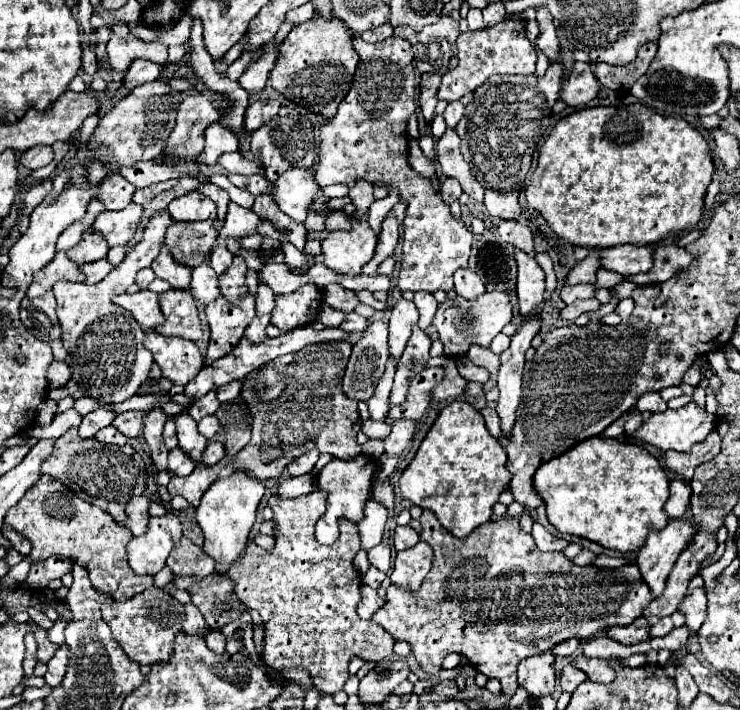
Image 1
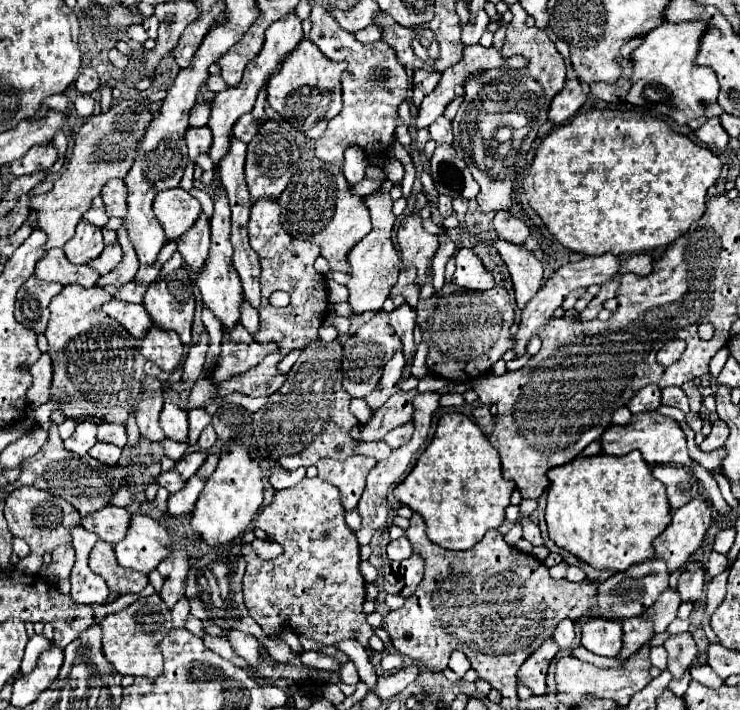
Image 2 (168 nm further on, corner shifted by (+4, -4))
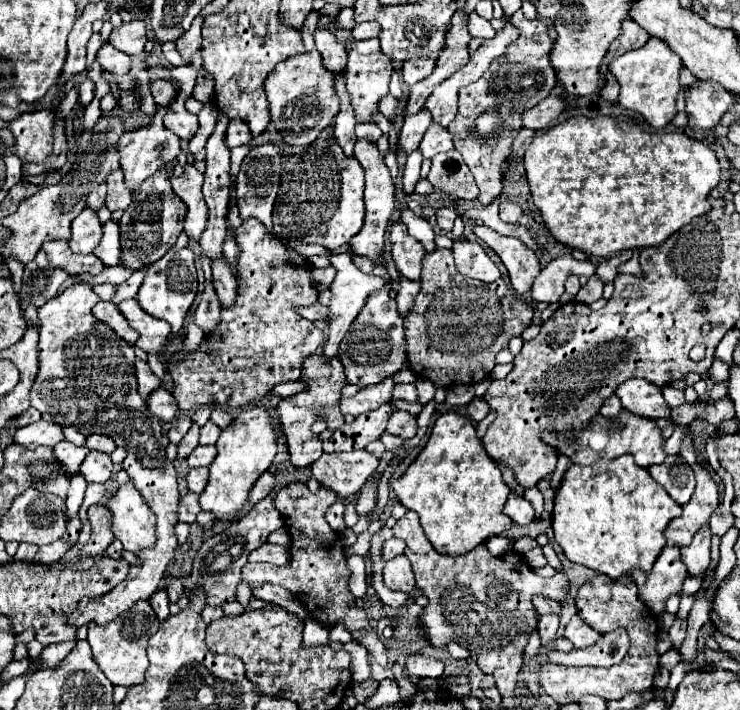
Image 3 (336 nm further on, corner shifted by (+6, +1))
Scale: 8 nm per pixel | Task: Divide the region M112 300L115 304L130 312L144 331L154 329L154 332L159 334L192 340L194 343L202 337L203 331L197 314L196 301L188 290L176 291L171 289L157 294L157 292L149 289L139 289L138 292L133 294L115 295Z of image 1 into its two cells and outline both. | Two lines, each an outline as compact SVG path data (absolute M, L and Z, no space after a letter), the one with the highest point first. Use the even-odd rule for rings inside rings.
M139 289L133 294L122 293L113 296L112 300L130 312L144 331L152 330L165 322L159 305L159 295L149 289Z
M171 289L161 293L159 305L165 322L154 327L154 332L168 337L192 340L194 343L201 339L203 331L196 301L188 290Z

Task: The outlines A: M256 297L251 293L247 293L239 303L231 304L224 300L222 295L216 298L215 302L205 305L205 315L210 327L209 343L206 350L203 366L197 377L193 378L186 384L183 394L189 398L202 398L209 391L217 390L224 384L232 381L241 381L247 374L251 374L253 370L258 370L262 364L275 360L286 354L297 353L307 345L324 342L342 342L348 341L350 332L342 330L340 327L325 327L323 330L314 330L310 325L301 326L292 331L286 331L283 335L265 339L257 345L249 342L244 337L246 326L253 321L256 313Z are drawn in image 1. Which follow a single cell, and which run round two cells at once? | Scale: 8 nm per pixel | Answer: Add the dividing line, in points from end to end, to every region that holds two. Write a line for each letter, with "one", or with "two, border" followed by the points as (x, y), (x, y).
A: two, border (243, 337), (232, 350), (207, 365)

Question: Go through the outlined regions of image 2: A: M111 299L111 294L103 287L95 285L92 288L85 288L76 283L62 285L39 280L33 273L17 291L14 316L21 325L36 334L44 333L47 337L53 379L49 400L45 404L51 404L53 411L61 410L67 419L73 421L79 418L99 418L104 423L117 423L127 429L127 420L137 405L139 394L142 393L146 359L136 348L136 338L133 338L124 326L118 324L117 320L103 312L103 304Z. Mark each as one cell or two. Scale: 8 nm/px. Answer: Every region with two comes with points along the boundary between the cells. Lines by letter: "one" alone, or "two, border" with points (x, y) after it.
A: two, border (64, 285), (59, 293), (48, 303), (49, 316), (44, 332)

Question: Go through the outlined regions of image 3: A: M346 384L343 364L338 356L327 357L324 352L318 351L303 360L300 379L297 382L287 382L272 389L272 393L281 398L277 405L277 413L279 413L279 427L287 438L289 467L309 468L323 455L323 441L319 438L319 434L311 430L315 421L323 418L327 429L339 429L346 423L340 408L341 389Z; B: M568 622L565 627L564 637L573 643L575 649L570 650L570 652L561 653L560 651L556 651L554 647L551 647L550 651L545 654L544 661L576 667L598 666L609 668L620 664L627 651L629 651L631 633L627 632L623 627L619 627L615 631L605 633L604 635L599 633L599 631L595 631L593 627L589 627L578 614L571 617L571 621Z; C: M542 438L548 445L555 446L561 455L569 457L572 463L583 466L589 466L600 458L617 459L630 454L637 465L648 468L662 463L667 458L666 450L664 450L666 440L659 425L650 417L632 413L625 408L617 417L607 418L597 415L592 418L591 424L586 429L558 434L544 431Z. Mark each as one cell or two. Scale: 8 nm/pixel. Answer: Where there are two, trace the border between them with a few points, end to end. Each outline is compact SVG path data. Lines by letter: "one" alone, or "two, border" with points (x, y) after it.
A: two, border (298, 381), (305, 387), (299, 392), (281, 398)
B: two, border (603, 634), (591, 646), (575, 648)
C: one

